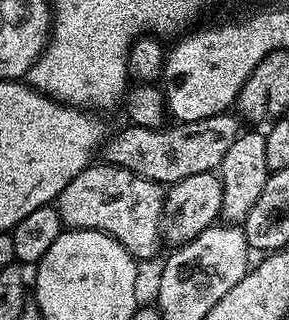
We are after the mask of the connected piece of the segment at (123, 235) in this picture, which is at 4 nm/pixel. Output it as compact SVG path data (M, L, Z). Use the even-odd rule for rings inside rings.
M93 162L70 181L54 201L65 229L104 232L119 242L137 261L148 260L162 245L160 219L164 213L165 189L117 164Z

